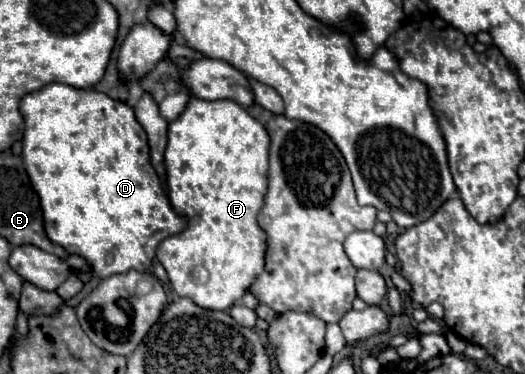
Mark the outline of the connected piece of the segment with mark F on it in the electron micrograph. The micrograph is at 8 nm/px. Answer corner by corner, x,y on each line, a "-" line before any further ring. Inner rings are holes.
191,98
177,120
169,122
165,148
165,174
169,200
173,208
189,218
187,230
165,238
157,248
157,260
169,274
171,286
179,296
195,300
201,308
229,310
255,276
263,272
263,252
267,250
263,230
257,224
257,214
267,194
267,130
239,104
209,102

